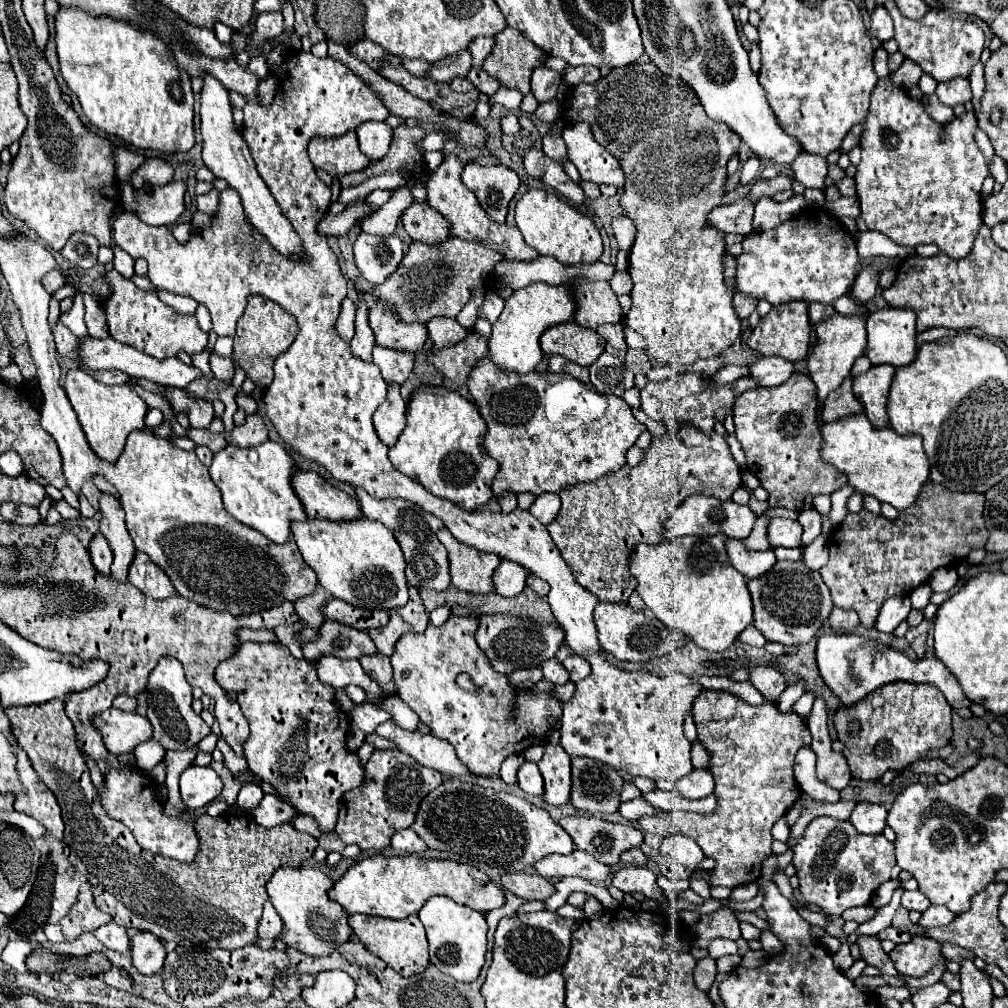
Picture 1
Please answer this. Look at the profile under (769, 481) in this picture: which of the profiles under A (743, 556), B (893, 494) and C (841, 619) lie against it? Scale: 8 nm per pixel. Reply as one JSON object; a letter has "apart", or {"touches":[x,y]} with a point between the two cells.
{"A":"apart","B":{"touches":[824,459]},"C":"apart"}

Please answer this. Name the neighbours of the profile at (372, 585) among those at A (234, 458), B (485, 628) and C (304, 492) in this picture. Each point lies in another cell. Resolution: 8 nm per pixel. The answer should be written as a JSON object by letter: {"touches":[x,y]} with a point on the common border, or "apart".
{"A":{"touches":[295,521]},"B":"apart","C":{"touches":[333,520]}}

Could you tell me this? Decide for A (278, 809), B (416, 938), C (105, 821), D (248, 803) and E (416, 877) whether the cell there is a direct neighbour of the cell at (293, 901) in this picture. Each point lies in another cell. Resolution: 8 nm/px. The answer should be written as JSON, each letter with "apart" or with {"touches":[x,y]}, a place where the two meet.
{"A":"apart","B":{"touches":[349,925]},"C":{"touches":[272,875]},"D":"apart","E":{"touches":[336,901]}}

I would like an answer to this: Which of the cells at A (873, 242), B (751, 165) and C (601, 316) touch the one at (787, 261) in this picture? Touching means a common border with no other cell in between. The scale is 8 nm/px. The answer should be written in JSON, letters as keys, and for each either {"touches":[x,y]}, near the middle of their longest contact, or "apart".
{"A":{"touches":[857,249]},"B":"apart","C":"apart"}

